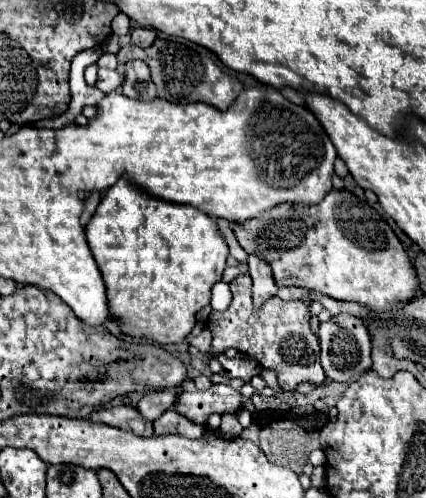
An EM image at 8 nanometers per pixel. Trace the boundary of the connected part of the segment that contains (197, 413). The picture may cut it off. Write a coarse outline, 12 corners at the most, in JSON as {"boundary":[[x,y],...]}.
{"boundary":[[227,384],[185,390],[175,410],[195,424],[237,414],[243,396]]}

